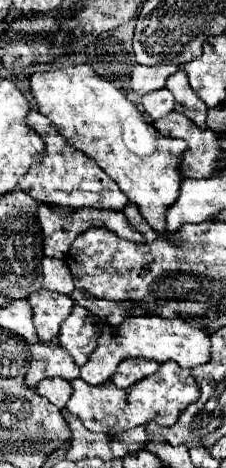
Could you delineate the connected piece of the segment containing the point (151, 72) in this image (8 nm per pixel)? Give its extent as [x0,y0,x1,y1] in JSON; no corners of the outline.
[131,65,177,97]

